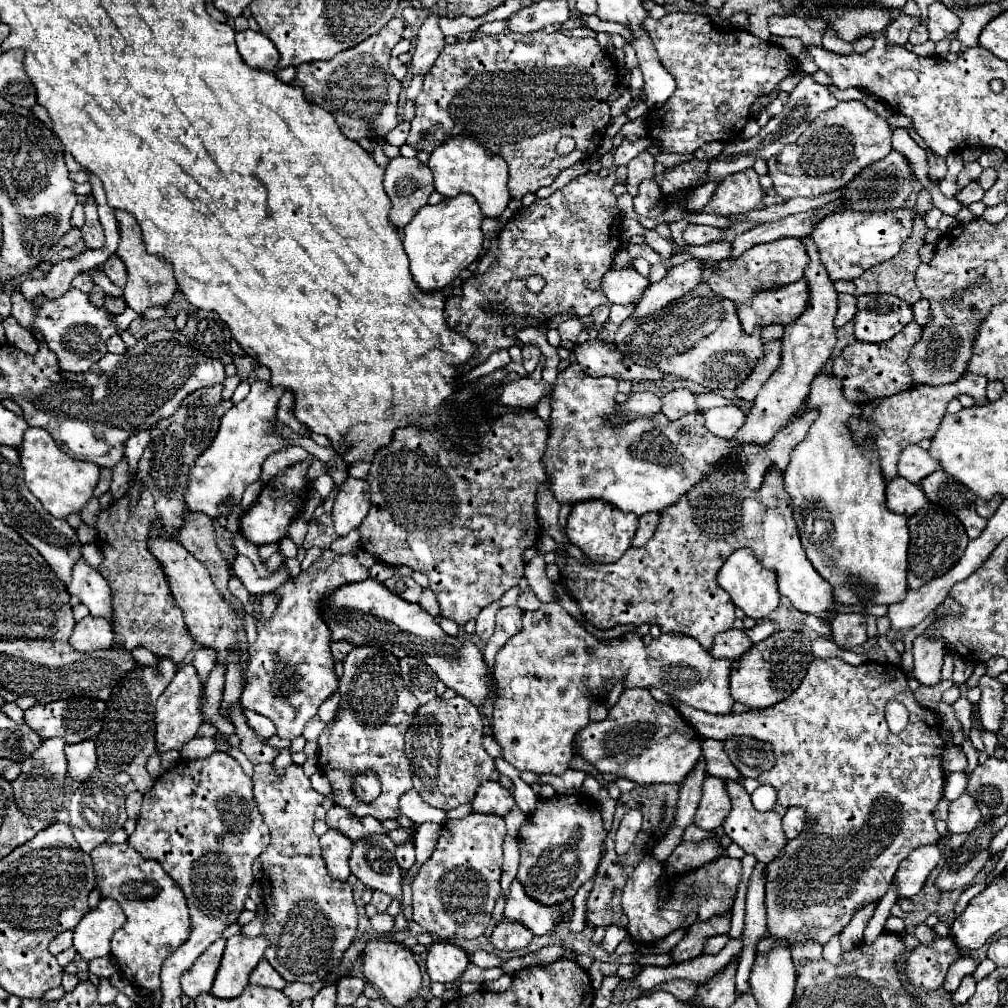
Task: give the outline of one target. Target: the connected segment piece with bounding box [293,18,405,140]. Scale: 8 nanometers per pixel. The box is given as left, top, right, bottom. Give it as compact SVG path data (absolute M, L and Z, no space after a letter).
M393 18L377 34L337 54L335 58L325 62L301 64L297 68L297 76L293 84L301 86L311 102L331 112L341 132L351 140L361 140L363 136L379 140L399 124L397 100L401 92L401 82L387 72L387 62L391 58L391 48L401 40L403 28L405 28L405 22L401 18Z

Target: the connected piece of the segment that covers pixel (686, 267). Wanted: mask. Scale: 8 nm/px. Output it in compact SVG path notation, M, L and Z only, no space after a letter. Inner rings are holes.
M687 260L679 266L673 266L663 280L651 284L649 290L645 290L631 314L631 320L643 320L683 294L691 292L701 280L701 270L703 268L697 260Z

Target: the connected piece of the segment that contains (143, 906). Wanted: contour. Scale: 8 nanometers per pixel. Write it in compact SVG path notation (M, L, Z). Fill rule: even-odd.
M101 844L91 852L91 858L93 858L95 880L97 880L101 898L115 900L127 916L125 926L113 934L111 956L121 976L125 976L133 988L139 988L145 994L153 994L159 990L159 984L161 984L159 970L161 970L163 960L171 956L189 936L191 924L189 924L189 910L187 910L183 890L177 886L177 882L173 882L173 878L169 878L169 874L165 874L159 862L141 858L141 854L137 854L129 844Z

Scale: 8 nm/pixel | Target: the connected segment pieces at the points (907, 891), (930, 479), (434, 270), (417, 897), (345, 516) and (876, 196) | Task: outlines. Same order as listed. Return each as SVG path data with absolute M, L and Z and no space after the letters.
M921 846L917 850L913 850L897 868L895 878L893 878L893 886L897 888L897 896L899 898L911 898L915 896L929 872L937 866L941 858L941 850L939 846Z
M943 470L929 474L921 482L921 488L929 500L933 500L933 502L945 506L947 510L953 510L953 514L957 514L957 518L963 522L971 540L977 538L981 534L981 530L987 526L987 518L983 518L975 512L973 492L967 490L955 478L947 476Z
M471 194L445 198L443 202L423 206L403 230L403 246L411 262L411 276L419 290L437 292L447 288L461 270L477 260L483 244L481 210Z
M469 814L461 820L449 820L443 826L439 842L429 860L425 860L419 874L413 878L413 920L431 934L439 938L477 938L485 932L491 922L491 912L495 906L495 898L499 896L499 878L503 864L503 844L505 838L505 822L497 814Z
M345 478L345 482L339 488L339 494L333 504L333 524L337 536L349 534L353 528L361 524L361 520L369 512L369 484L367 480L359 478Z
M891 150L885 158L869 164L867 168L863 168L843 190L841 196L837 200L833 200L833 204L841 202L845 210L855 210L855 212L881 212L881 210L895 210L895 208L903 208L909 194L913 192L913 184L917 182L913 168L909 164L909 160L897 152Z

